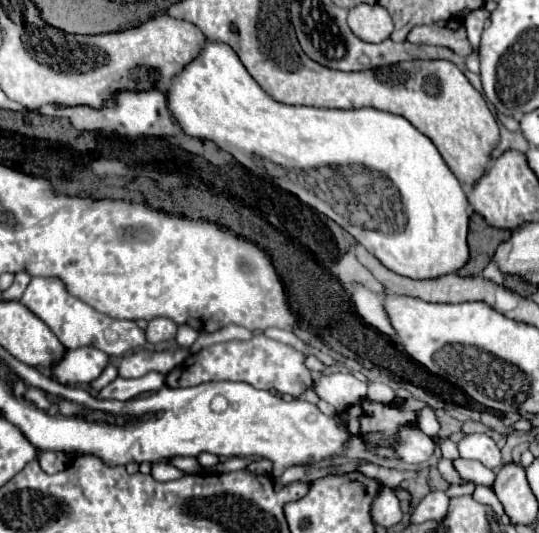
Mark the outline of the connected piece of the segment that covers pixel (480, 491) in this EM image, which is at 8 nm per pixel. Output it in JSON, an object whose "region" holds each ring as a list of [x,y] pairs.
{"region":[[[476,485],[475,491],[473,493],[473,498],[479,503],[490,506],[499,516],[505,513],[503,506],[497,499],[493,489],[490,487]]]}

